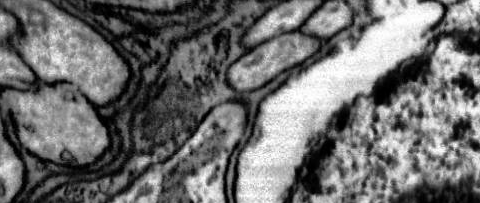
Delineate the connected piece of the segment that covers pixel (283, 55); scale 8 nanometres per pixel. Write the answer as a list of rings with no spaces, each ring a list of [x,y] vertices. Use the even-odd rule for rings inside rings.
[[[297,31],[285,33],[285,35],[277,35],[261,45],[257,45],[255,49],[251,49],[247,55],[243,55],[241,59],[237,59],[229,69],[227,69],[227,83],[233,91],[237,93],[245,93],[245,91],[255,91],[259,87],[263,87],[265,83],[269,83],[271,79],[275,79],[279,73],[303,63],[309,55],[313,55],[317,49],[321,47],[319,39],[313,37],[305,37]]]

